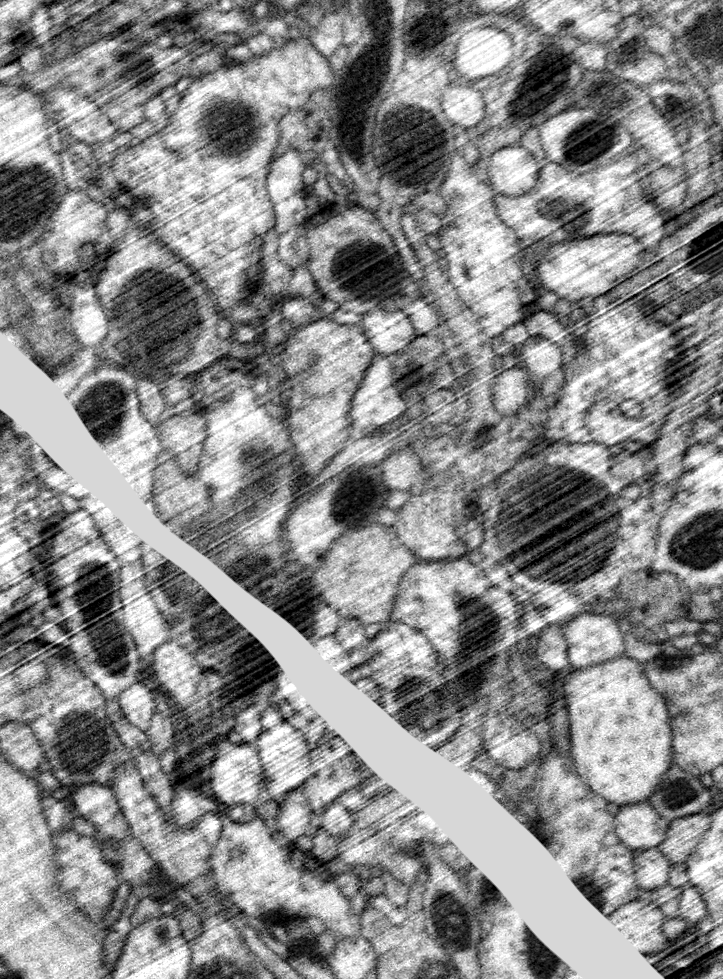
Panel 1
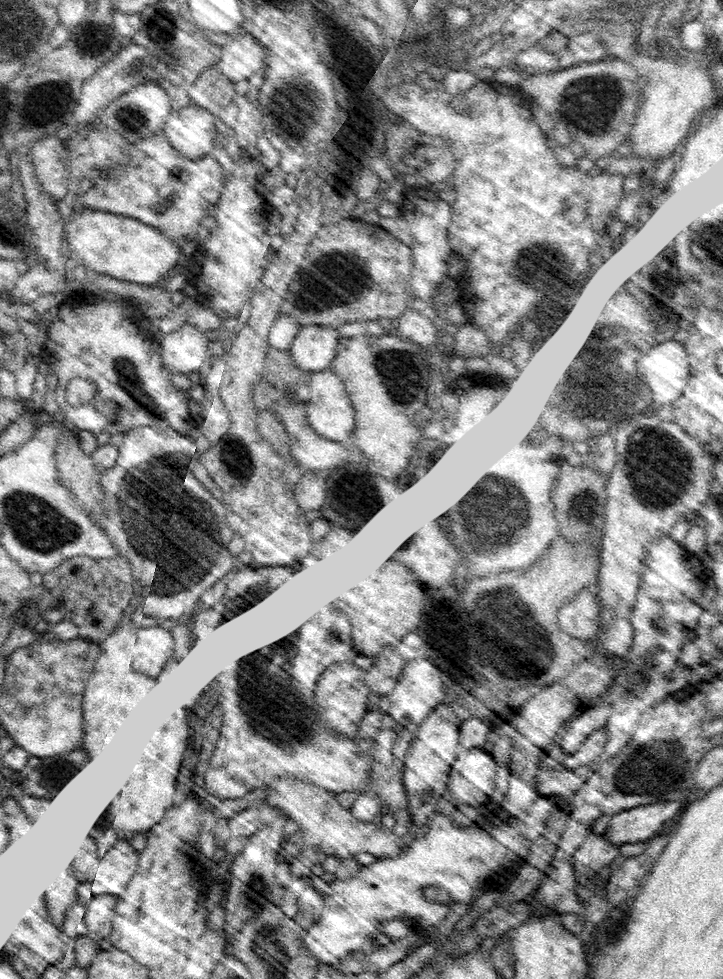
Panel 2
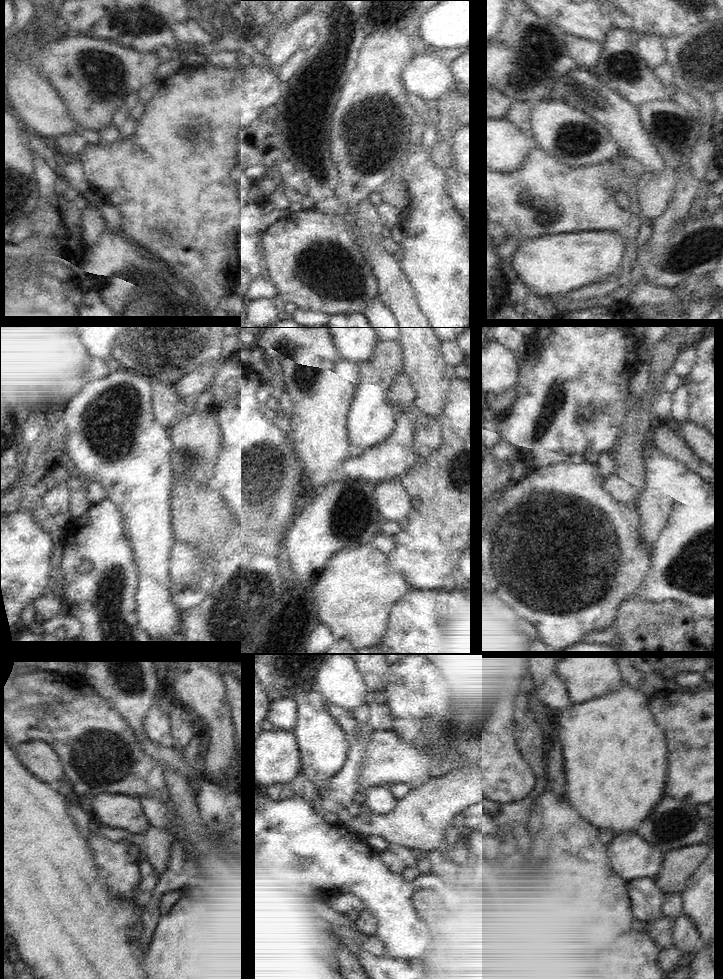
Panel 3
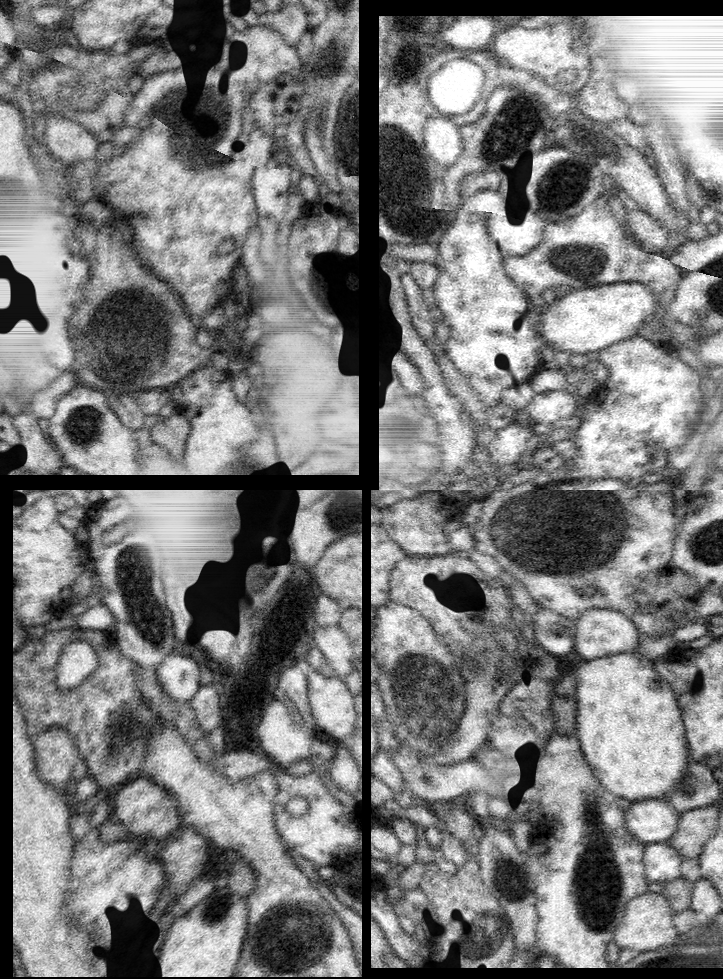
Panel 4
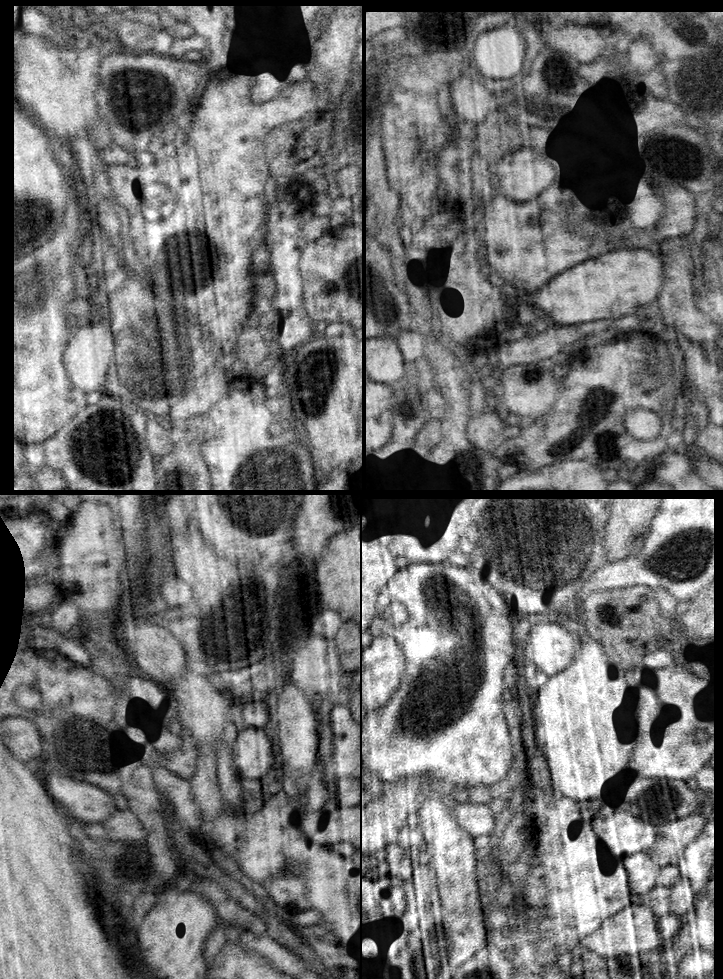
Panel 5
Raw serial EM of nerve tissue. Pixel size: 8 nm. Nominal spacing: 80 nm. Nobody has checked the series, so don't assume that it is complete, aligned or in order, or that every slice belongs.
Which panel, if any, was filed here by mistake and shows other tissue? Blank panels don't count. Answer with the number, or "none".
none

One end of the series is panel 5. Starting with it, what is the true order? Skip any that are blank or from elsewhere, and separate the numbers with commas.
5, 2, 3, 1, 4

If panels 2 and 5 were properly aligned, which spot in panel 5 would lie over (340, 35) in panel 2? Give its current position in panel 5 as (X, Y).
(377, 71)

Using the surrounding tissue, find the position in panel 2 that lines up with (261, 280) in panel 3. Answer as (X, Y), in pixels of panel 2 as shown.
(412, 294)

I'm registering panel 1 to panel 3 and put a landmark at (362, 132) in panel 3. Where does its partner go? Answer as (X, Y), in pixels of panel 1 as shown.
(404, 142)

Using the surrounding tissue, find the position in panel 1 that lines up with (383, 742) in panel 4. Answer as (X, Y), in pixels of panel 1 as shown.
(340, 799)

